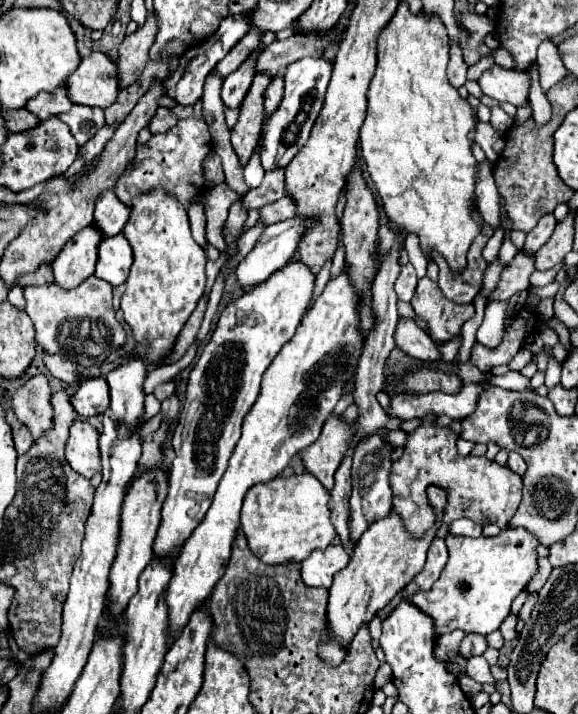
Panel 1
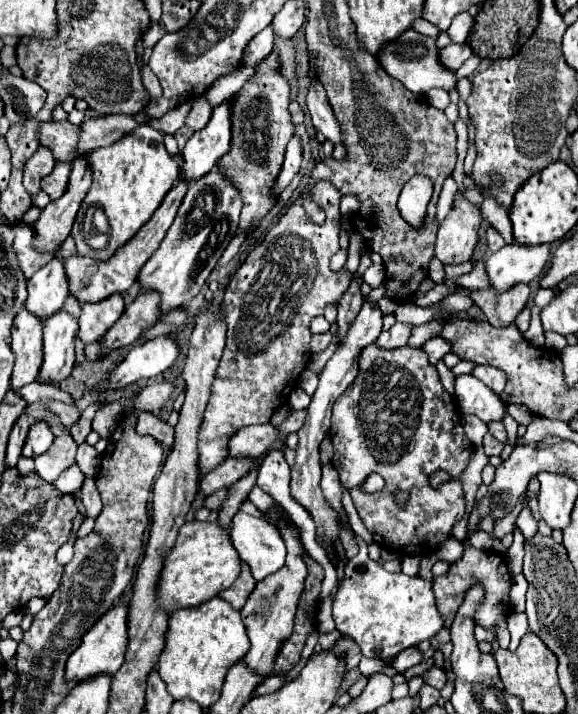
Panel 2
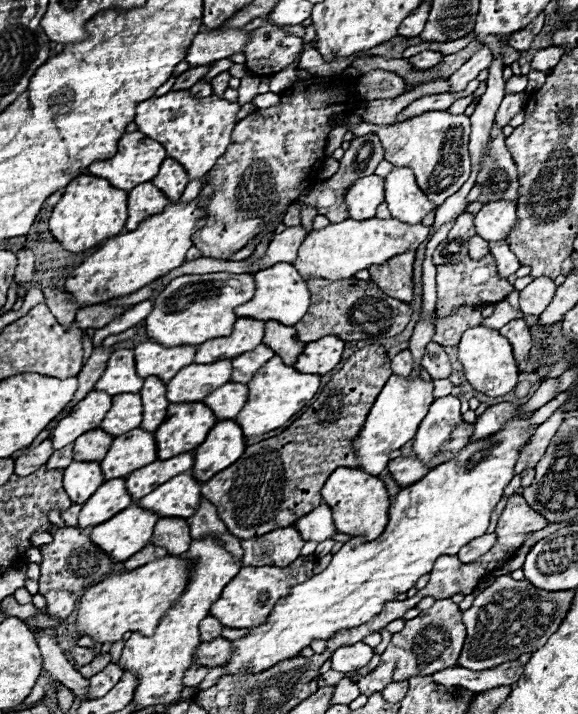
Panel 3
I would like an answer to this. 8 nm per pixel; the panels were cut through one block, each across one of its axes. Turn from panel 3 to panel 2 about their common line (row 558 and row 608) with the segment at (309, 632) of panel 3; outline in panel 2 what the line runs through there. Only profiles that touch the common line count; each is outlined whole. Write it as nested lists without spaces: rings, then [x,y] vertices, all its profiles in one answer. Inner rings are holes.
[[[355,535],[355,541],[359,552],[346,562],[344,578],[334,594],[332,618],[336,622],[336,630],[346,636],[346,628],[350,628],[350,638],[356,640],[366,658],[394,656],[436,636],[438,630],[444,628],[444,618],[436,610],[432,582],[412,578],[402,572],[386,572],[380,562],[368,558],[368,546],[359,536]]]

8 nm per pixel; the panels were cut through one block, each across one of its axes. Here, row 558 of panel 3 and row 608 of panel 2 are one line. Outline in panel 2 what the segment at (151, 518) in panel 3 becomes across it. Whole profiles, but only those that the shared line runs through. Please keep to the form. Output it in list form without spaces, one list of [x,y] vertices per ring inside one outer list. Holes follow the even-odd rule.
[[[120,600],[120,604],[112,606],[112,612],[106,612],[94,626],[88,630],[88,636],[84,636],[80,648],[72,652],[68,658],[66,670],[64,670],[64,680],[72,682],[84,682],[94,676],[114,676],[122,662],[124,662],[124,648],[126,648],[126,616],[128,616],[128,602]]]

